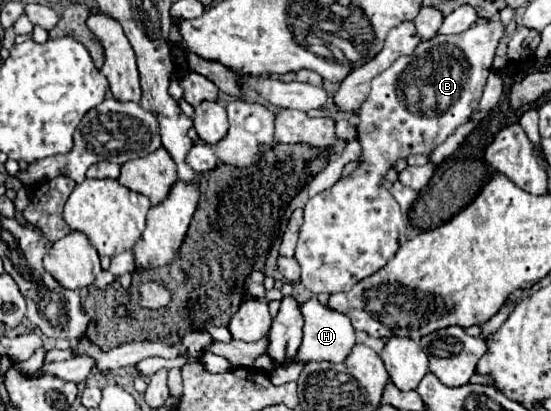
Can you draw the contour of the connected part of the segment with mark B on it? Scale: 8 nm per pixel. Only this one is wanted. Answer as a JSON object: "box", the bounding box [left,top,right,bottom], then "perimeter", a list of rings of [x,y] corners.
{"box":[294,21,502,295],"perimeter":[[[478,21],[458,35],[436,35],[428,41],[422,41],[414,49],[414,53],[396,59],[372,81],[372,91],[358,111],[358,141],[362,145],[358,167],[348,177],[340,177],[330,189],[310,197],[304,207],[304,223],[300,227],[294,257],[300,263],[302,285],[306,289],[316,295],[348,291],[358,281],[382,269],[394,257],[400,243],[408,241],[410,233],[406,227],[406,219],[400,211],[398,201],[388,189],[384,189],[384,177],[396,165],[396,161],[406,159],[408,155],[432,153],[434,147],[444,143],[456,131],[456,127],[464,125],[470,119],[482,97],[500,37],[502,33],[498,21]]]}

